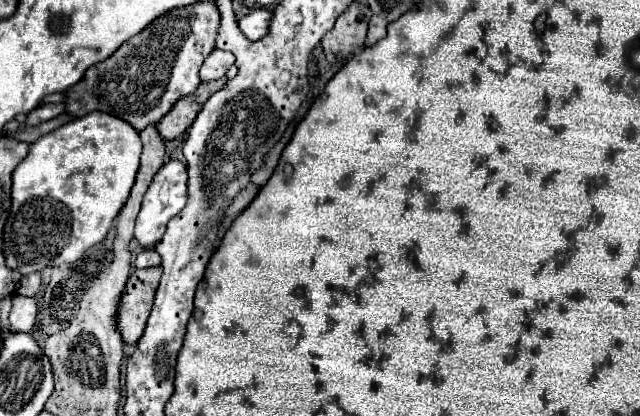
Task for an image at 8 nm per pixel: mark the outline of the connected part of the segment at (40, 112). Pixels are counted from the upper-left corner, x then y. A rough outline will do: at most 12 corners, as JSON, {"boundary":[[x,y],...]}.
{"boundary":[[45,104],[29,112],[27,124],[39,122],[59,116],[63,104]]}

